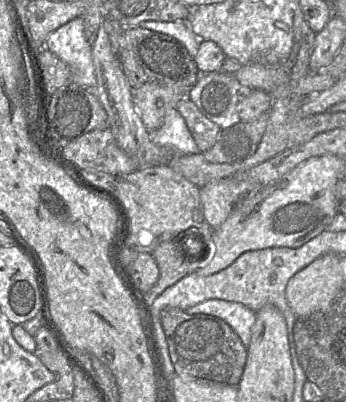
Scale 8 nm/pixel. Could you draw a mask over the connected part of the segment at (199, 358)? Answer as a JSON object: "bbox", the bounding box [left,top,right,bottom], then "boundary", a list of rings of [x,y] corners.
{"bbox":[161,307,248,386],"boundary":[[[168,307],[161,312],[161,324],[174,372],[182,380],[205,380],[238,386],[248,349],[225,321],[213,315],[187,314],[179,308]]]}

